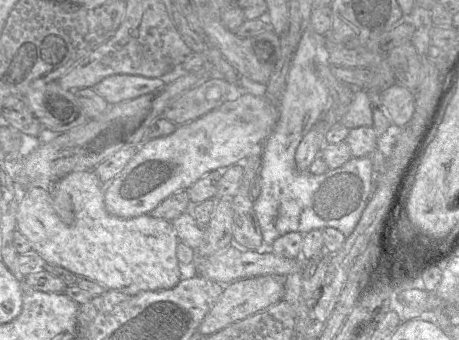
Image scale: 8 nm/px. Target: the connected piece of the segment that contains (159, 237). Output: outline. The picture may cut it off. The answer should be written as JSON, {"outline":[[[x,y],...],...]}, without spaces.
{"outline":[[[93,170],[76,171],[48,184],[30,184],[18,189],[16,227],[48,264],[61,266],[89,278],[109,290],[136,294],[175,287],[184,278],[184,267],[177,258],[179,238],[171,221],[143,214],[120,218],[110,214],[104,202],[103,184]]]}

